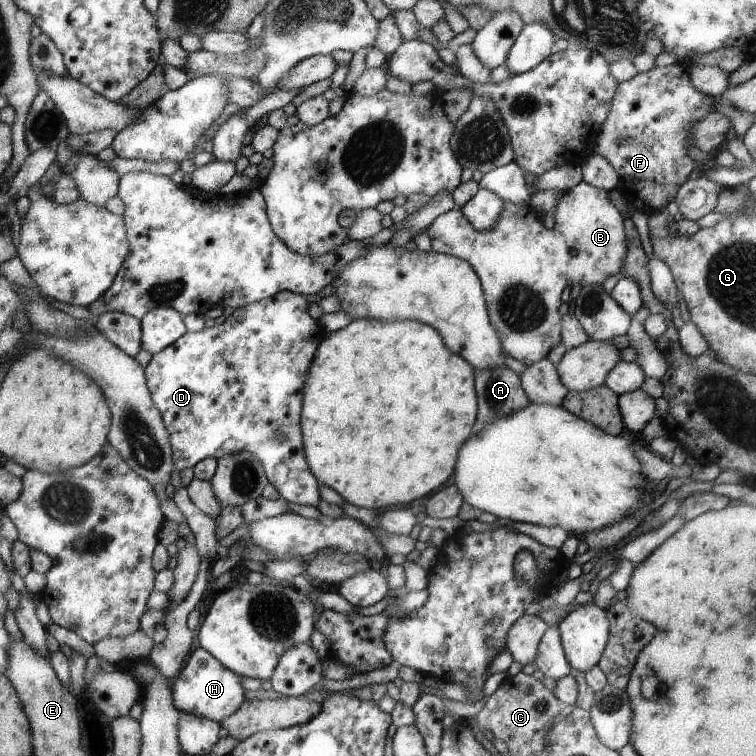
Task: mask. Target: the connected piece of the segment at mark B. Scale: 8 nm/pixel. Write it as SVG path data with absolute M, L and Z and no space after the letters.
M580 181L560 198L551 229L544 227L541 214L532 205L506 201L504 210L498 214L498 222L490 230L478 232L457 207L438 216L425 230L431 238L432 251L467 260L476 269L485 287L489 317L500 335L502 348L526 366L546 358L550 348L560 342L560 296L566 296L572 283L602 285L604 280L622 272L628 254L628 237L624 219L607 192Z

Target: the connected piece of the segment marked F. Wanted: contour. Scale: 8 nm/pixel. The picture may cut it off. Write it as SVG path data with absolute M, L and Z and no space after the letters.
M674 63L638 73L632 80L619 83L609 116L602 127L601 134L597 136L595 152L604 156L614 167L620 178L618 189L625 194L629 206L633 206L638 214L646 214L646 216L656 214L660 208L670 204L676 198L682 184L688 182L690 173L694 170L696 162L688 155L688 149L694 144L688 132L692 130L694 122L714 112L714 103L718 101L716 97L706 96L704 92L694 88L689 70L692 70L690 63Z

